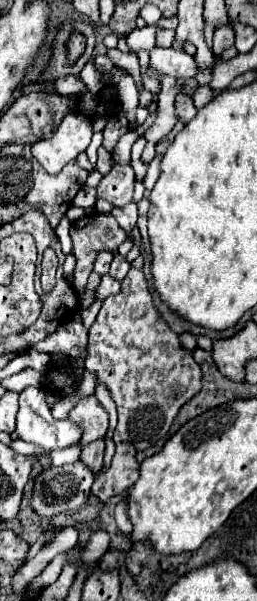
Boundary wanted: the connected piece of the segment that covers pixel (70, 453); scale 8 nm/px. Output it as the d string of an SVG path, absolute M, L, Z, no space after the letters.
M60 449L60 451L52 451L52 465L64 465L64 463L72 463L80 459L80 449Z

